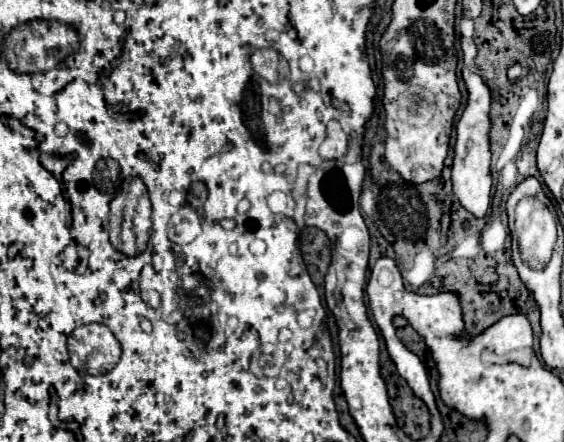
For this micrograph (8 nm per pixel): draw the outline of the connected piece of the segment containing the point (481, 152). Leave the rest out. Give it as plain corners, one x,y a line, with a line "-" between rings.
460,38
460,46
464,52
464,66
462,78
468,90
466,108
456,124
456,146
454,146
454,162
452,162
452,190
460,204
472,212
476,218
484,218
490,208
490,190
492,190
492,176
490,176
490,88
484,84
480,76
474,76
470,66
476,58
476,44
472,39

